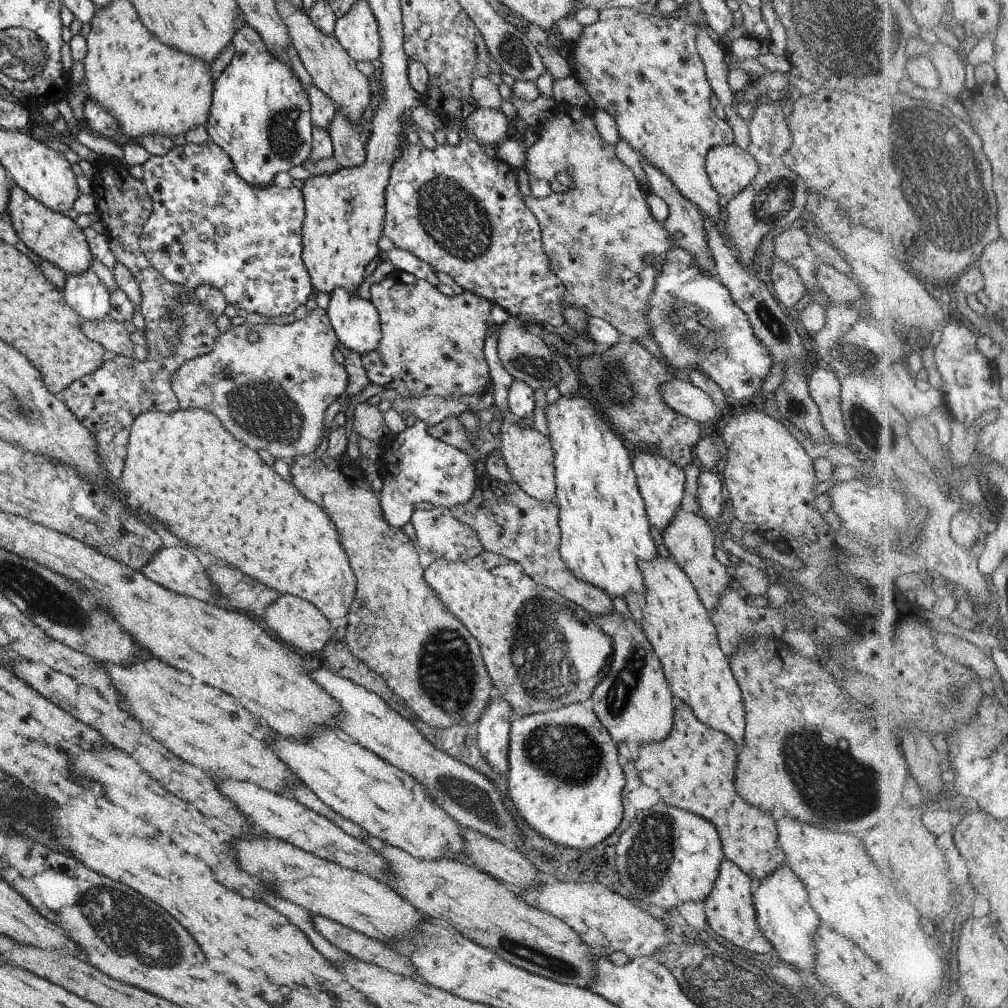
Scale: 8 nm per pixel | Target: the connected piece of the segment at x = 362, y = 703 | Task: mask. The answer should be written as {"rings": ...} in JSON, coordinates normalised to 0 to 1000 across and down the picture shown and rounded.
{"rings":[[[316,661],[306,664],[306,670],[336,698],[338,707],[330,718],[338,729],[410,771],[457,821],[505,837],[507,841],[517,835],[517,822],[499,800],[493,782],[479,767],[433,743],[418,730],[408,714],[398,711],[369,686]]]}

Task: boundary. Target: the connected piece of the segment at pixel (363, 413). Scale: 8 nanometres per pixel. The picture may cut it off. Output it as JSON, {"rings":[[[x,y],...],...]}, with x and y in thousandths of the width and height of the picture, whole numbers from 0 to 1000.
{"rings":[[[364,398],[353,400],[349,411],[349,425],[357,435],[378,439],[379,435],[387,431],[374,402],[365,401]]]}

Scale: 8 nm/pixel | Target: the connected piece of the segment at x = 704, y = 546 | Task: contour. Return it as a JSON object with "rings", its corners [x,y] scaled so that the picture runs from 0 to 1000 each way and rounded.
{"rings":[[[674,504],[670,507],[668,514],[655,528],[657,540],[662,545],[664,552],[676,563],[683,571],[689,587],[701,607],[708,604],[713,588],[723,580],[721,576],[721,565],[707,552],[707,545],[711,541],[708,528],[693,509],[680,508]]]}

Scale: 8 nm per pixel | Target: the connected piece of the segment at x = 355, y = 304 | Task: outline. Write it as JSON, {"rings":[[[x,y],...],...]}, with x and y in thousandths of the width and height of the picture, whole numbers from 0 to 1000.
{"rings":[[[338,285],[330,286],[325,293],[322,310],[335,339],[356,353],[373,346],[379,331],[371,302]]]}

